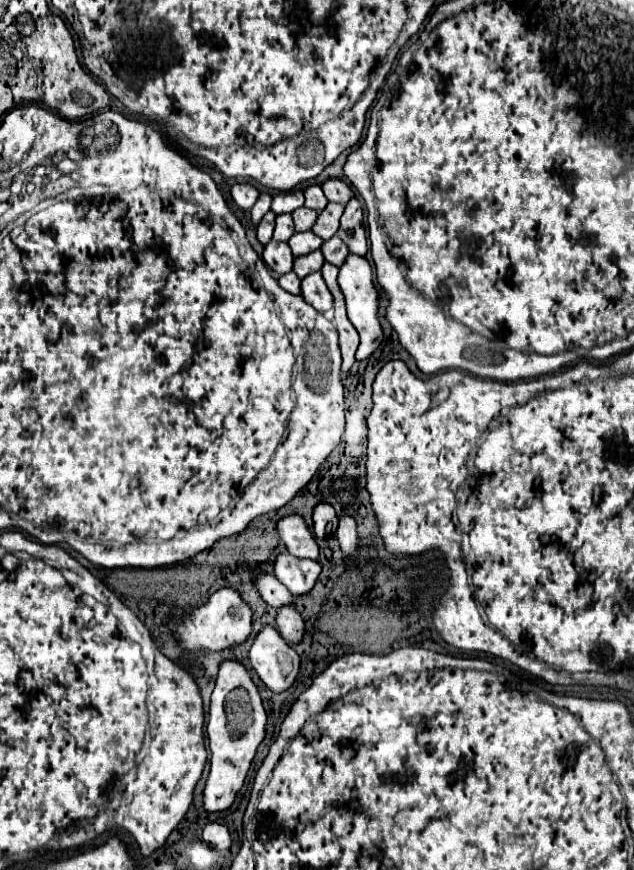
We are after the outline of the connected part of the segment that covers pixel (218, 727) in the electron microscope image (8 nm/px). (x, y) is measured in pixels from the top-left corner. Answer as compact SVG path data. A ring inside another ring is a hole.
M228 660L228 662L222 662L220 666L216 688L212 692L210 718L208 718L206 732L208 732L208 740L212 748L212 766L210 766L210 774L204 786L202 806L206 812L212 814L212 812L224 812L232 806L236 794L244 786L244 780L256 756L256 750L266 736L266 710L262 706L256 684L252 682L248 670L240 662ZM236 688L246 690L248 700L244 704L228 702L228 694Z

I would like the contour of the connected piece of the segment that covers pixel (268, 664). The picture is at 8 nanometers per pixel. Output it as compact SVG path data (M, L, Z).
M264 626L256 636L250 650L250 664L260 680L278 694L288 690L300 672L298 654L272 626Z

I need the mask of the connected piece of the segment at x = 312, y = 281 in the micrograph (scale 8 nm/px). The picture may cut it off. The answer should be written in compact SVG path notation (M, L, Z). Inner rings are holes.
M320 272L310 274L302 280L302 298L318 312L326 312L332 308L332 294L326 288L326 282Z

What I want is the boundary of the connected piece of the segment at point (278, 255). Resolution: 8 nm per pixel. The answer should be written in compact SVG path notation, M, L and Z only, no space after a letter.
M272 240L264 248L264 256L262 258L268 264L268 268L278 272L278 274L290 272L292 264L294 264L294 254L292 254L290 246L286 242L276 242L276 240Z

